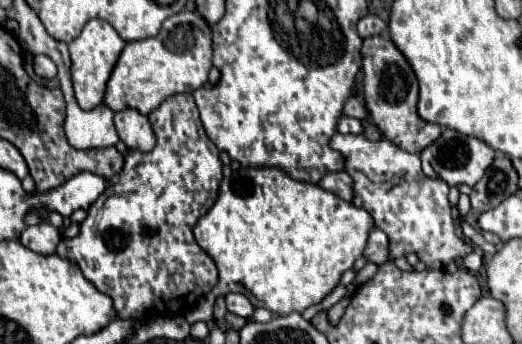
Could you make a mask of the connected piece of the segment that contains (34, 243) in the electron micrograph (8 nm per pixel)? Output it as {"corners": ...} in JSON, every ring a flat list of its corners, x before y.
{"corners":[[38,223,34,227,26,227,20,235,22,245,26,245,28,249,42,253,42,255,54,253,60,239,62,237,60,237,58,229,54,229,50,223]]}

